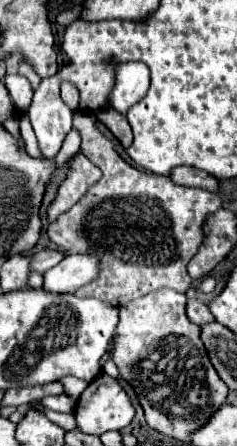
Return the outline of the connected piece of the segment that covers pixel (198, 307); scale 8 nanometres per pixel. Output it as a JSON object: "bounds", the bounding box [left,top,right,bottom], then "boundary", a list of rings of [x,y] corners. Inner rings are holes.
{"bounds":[186,299,214,325],"boundary":[[[188,299],[186,311],[188,311],[186,315],[190,317],[190,321],[196,323],[196,325],[202,325],[202,323],[214,319],[212,313],[210,313],[210,309],[208,309],[208,305],[204,305],[204,303],[198,301],[198,299]]]}

